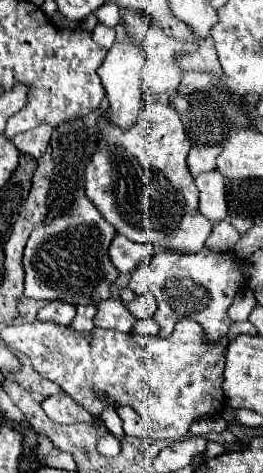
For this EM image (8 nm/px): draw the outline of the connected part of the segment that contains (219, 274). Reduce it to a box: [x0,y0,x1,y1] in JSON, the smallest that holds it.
[129,248,245,342]

